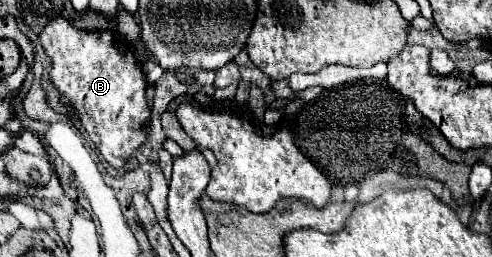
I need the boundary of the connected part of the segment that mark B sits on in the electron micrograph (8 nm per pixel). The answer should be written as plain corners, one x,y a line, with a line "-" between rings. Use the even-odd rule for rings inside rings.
58,18
40,32
40,42
52,58
50,80
62,92
62,100
78,110
90,140
104,160
114,168
122,168
148,138
148,134
142,132
142,124
150,122
150,106
144,94
146,78
126,40
118,40
108,30
80,30
68,20

